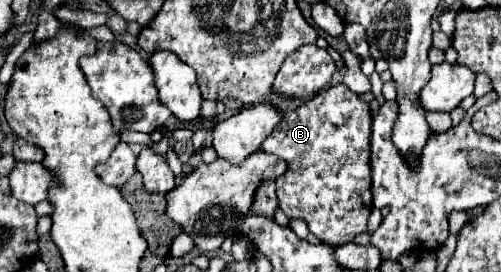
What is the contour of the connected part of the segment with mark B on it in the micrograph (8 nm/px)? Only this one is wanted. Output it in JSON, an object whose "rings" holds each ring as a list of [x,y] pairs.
{"rings":[[[344,83],[332,85],[316,99],[310,99],[308,103],[302,103],[298,109],[294,109],[288,117],[284,117],[274,131],[268,135],[268,139],[262,143],[264,151],[272,151],[280,159],[288,163],[288,171],[284,177],[276,179],[276,193],[280,201],[280,209],[286,213],[288,219],[302,219],[306,221],[310,233],[314,233],[322,243],[326,245],[344,245],[354,241],[358,233],[366,231],[366,221],[372,211],[372,193],[370,193],[370,167],[368,167],[368,155],[370,155],[370,127],[372,127],[372,115],[370,105],[362,103],[356,93],[352,93]]]}

